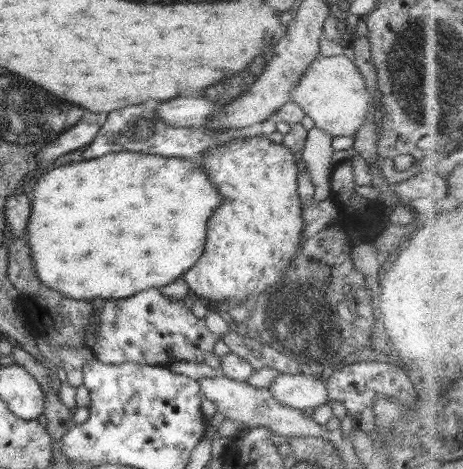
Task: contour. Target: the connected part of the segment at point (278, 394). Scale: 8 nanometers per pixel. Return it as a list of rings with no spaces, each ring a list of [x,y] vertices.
[[[299,373],[295,376],[278,374],[267,389],[281,406],[299,411],[326,404],[328,398],[322,378],[303,376]]]

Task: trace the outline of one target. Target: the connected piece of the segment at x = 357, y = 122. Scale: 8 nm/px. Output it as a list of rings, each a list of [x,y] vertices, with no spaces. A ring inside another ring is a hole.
[[[317,55],[309,66],[302,72],[299,80],[289,89],[288,95],[290,101],[297,104],[301,108],[305,116],[308,116],[313,122],[314,126],[320,128],[321,132],[329,133],[332,138],[334,136],[353,136],[359,126],[363,124],[369,112],[373,100],[371,95],[367,93],[363,77],[357,71],[355,65],[345,55],[335,55],[324,57]]]

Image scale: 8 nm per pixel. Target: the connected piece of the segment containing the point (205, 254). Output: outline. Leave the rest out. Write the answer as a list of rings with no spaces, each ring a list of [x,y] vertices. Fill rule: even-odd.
[[[266,136],[234,138],[199,155],[200,169],[221,197],[221,204],[213,209],[207,220],[207,240],[201,256],[185,271],[183,280],[196,297],[217,304],[227,300],[230,305],[244,304],[253,294],[261,295],[269,285],[281,278],[283,269],[299,248],[299,235],[303,228],[301,206],[296,191],[296,154],[281,144],[269,141]]]

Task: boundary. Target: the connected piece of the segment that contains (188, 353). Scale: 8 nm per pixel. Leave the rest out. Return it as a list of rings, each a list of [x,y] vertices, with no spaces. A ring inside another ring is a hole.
[[[147,288],[119,300],[105,301],[101,310],[97,311],[92,328],[95,344],[88,346],[93,359],[107,365],[135,363],[137,365],[168,366],[172,362],[187,361],[201,363],[206,352],[212,352],[213,344],[222,336],[215,336],[205,328],[203,319],[193,316],[191,310],[181,300],[167,299],[155,288]]]

